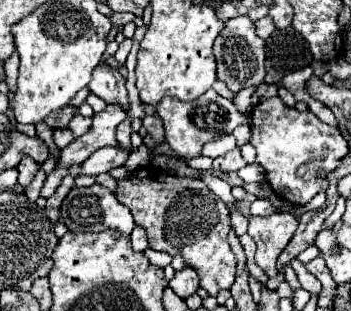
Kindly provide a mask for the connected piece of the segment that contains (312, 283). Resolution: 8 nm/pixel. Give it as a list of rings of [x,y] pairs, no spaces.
[[[293,259],[291,261],[291,267],[295,269],[295,273],[297,273],[297,279],[299,279],[299,283],[301,283],[301,287],[303,289],[307,289],[309,293],[313,293],[313,295],[321,295],[321,283],[305,269],[305,265],[301,265],[297,259]]]

